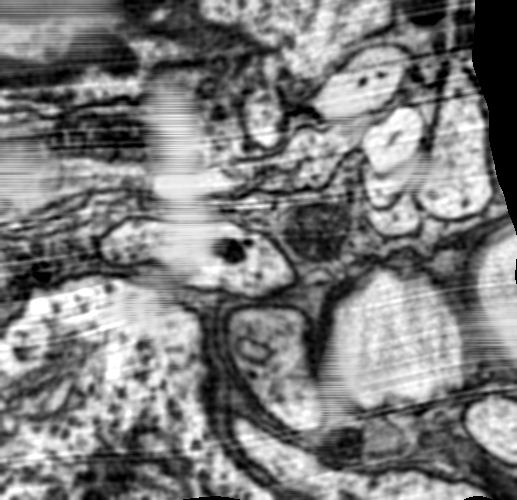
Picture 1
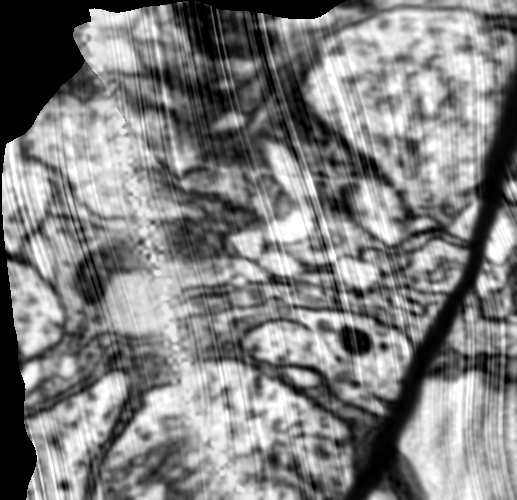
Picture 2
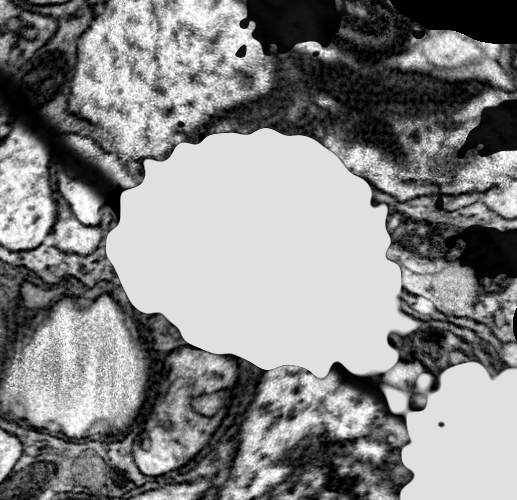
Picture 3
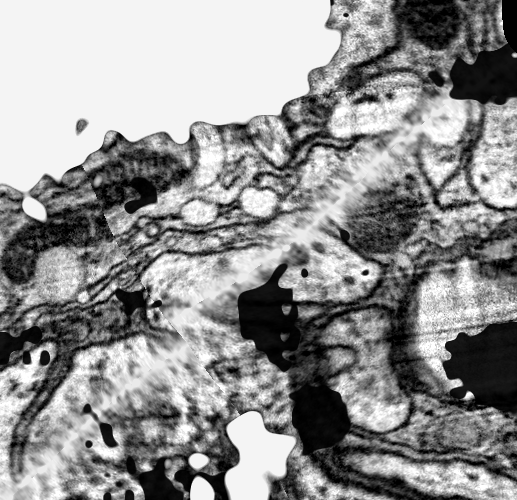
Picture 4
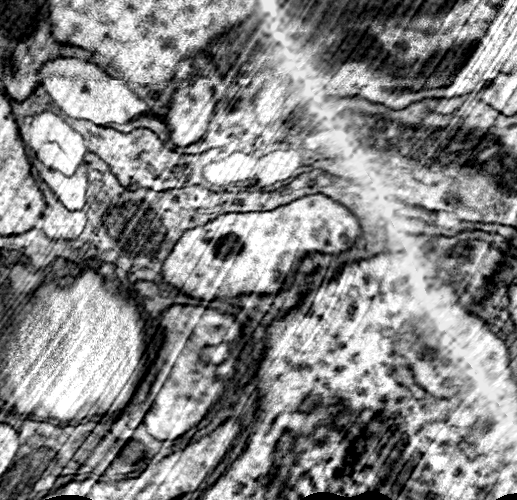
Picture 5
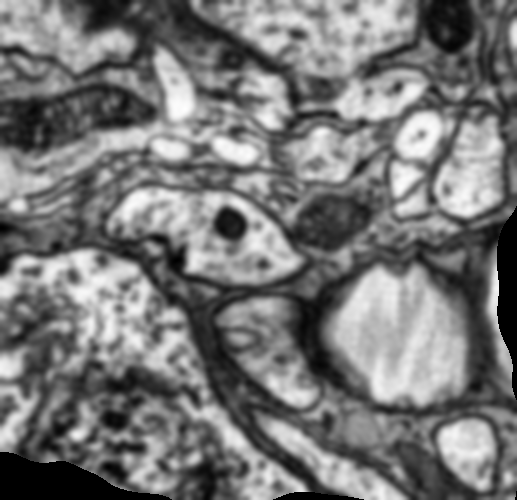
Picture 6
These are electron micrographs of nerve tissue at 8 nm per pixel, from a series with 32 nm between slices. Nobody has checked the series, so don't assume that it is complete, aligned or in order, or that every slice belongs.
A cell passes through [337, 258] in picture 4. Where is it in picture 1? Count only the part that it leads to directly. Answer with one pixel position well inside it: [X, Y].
[208, 255]

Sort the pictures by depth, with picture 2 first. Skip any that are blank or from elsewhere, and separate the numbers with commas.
2, 4, 6, 3, 5, 1

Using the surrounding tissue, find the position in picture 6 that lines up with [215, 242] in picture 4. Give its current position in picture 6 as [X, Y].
[193, 177]

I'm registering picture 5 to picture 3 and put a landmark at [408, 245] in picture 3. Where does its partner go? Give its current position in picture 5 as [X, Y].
[413, 154]

